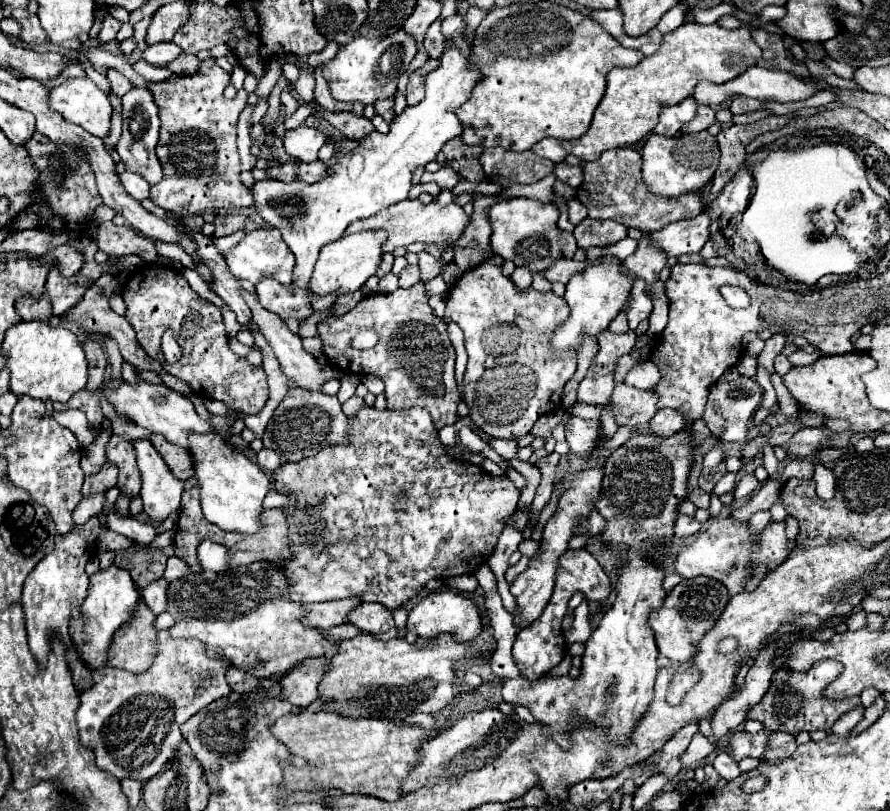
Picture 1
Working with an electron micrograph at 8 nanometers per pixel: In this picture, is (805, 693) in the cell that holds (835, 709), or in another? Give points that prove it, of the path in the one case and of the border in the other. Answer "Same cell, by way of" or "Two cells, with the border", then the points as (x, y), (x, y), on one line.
Same cell, by way of (819, 702)

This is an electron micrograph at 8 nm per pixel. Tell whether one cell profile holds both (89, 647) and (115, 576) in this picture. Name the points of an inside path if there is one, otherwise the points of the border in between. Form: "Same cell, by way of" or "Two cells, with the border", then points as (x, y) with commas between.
Same cell, by way of (101, 638)

